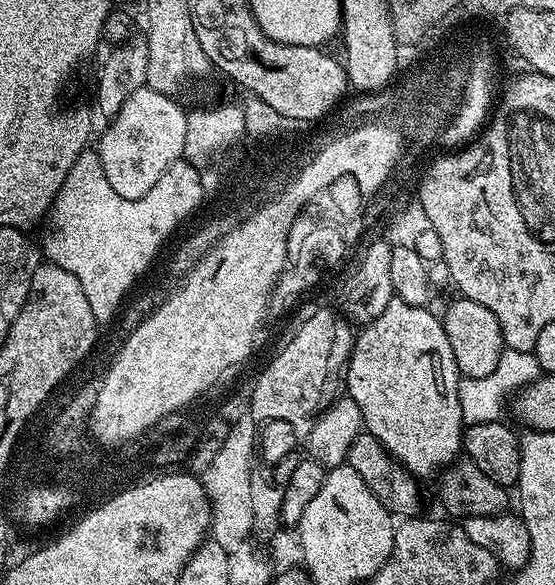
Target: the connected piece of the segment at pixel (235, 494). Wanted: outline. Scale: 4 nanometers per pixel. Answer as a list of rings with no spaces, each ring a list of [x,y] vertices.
[[[249,418],[233,430],[233,438],[229,438],[229,446],[221,450],[221,458],[213,462],[203,476],[205,491],[213,509],[213,525],[211,527],[212,541],[217,542],[223,549],[230,551],[239,548],[239,544],[250,541],[253,534],[253,516],[251,514],[251,459],[254,454],[245,450],[245,446],[258,445],[259,439],[253,435],[256,428]]]

